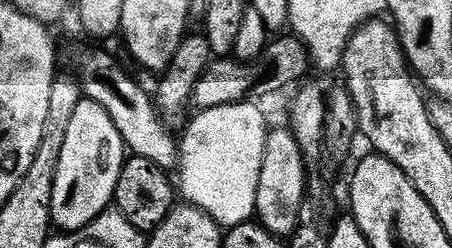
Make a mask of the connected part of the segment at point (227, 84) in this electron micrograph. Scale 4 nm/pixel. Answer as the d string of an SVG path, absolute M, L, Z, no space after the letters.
M283 33L276 37L279 38L272 38L265 44L260 55L252 60L239 60L235 57L210 60L196 81L191 103L198 110L210 109L213 106L244 101L249 96L273 93L301 78L311 65L305 45L292 33Z

